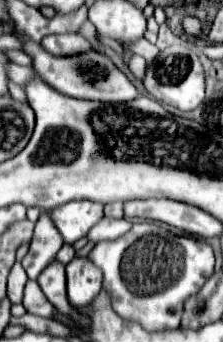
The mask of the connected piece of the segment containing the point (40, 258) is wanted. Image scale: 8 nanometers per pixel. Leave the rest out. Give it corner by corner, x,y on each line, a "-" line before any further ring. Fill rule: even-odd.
41,213
39,221
35,223
35,233
29,251
23,257
23,269
27,271
29,279
37,279
39,273
55,261
55,255
61,245
61,235
57,235
57,229
53,229
53,223
49,221
47,213

